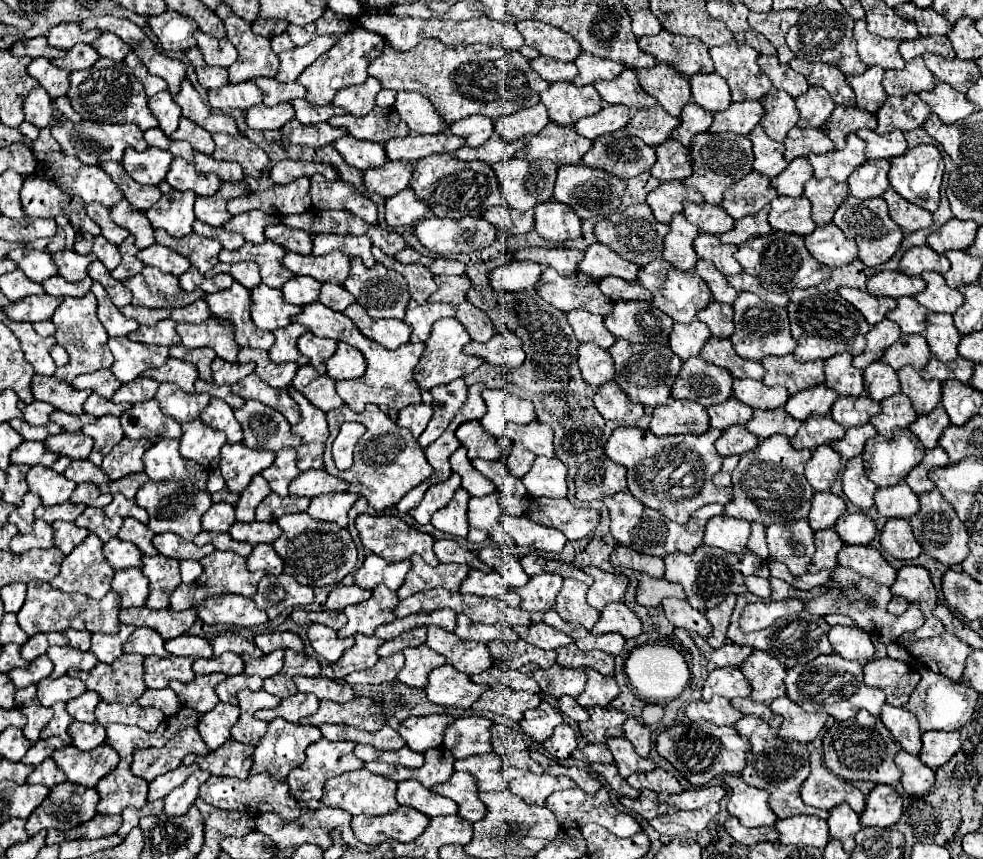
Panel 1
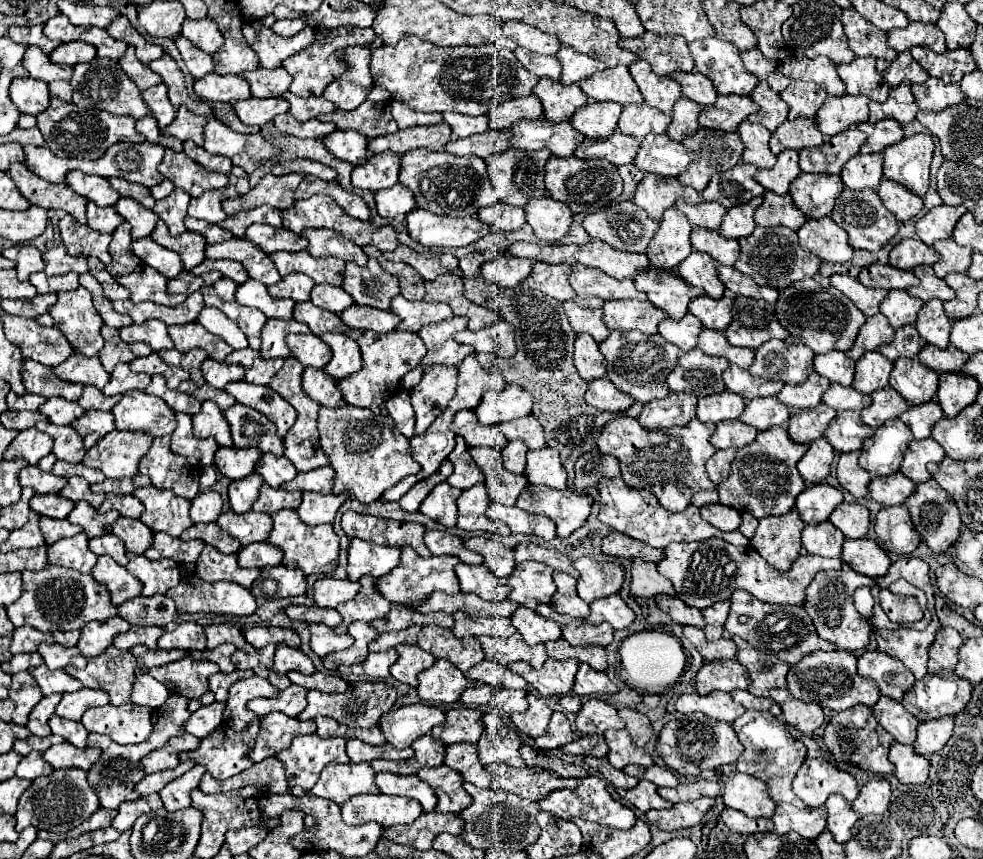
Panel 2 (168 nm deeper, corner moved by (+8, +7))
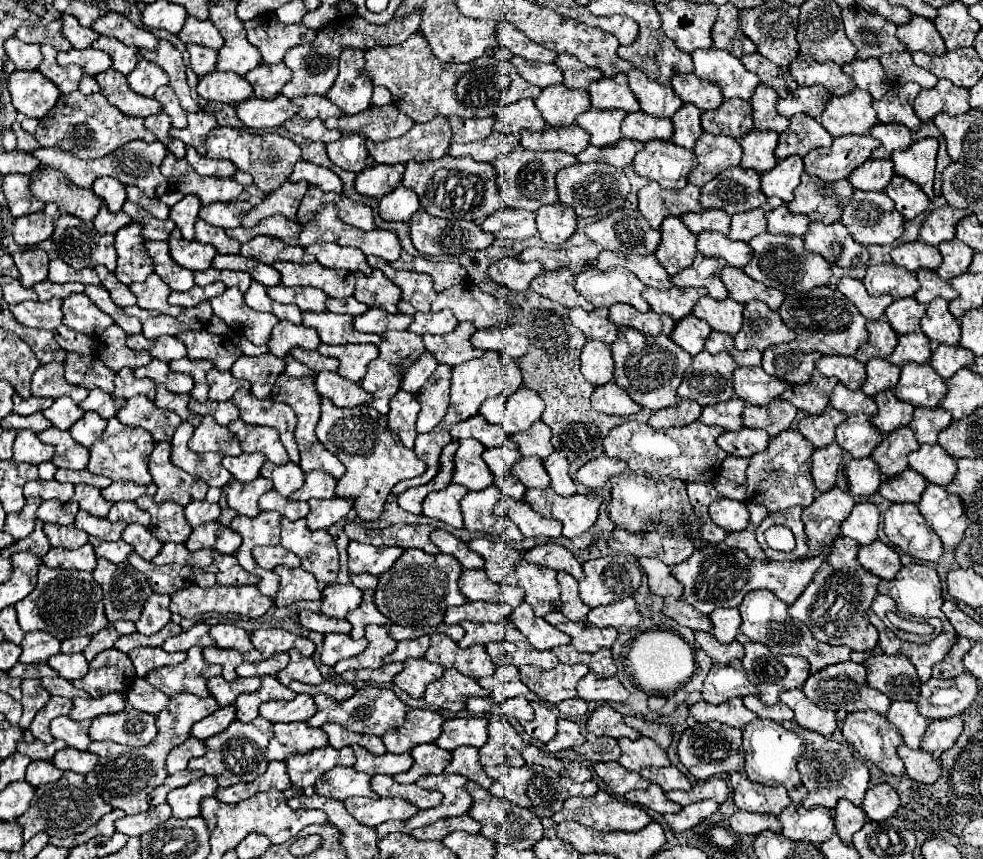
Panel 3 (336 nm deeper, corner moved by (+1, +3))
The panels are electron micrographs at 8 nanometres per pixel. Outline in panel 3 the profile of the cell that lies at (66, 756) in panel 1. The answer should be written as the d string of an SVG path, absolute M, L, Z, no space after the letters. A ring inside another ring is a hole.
M64 747L62 751L58 751L52 759L52 763L62 769L62 771L76 771L76 773L90 773L96 763L98 763L98 757L90 751L78 751L78 749L70 749L70 747Z

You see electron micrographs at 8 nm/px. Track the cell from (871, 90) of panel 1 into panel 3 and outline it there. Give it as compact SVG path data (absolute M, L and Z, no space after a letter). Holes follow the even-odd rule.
M854 59L852 63L846 63L842 71L854 79L856 87L866 89L874 99L882 99L890 89L890 79L878 59Z

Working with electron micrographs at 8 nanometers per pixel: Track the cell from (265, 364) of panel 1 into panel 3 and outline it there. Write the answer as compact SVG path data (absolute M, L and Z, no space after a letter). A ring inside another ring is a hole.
M242 355L236 359L230 373L238 379L248 379L252 383L252 395L258 399L266 399L272 391L276 377L284 371L286 363L276 355L260 355L260 357L246 357Z

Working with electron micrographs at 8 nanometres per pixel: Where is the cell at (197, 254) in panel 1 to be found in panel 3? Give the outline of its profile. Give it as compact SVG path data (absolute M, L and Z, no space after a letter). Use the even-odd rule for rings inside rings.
M178 229L172 231L170 239L170 255L172 259L190 271L204 271L212 265L212 259L216 255L216 249L212 245L202 245L198 241L186 241L182 239L182 233Z

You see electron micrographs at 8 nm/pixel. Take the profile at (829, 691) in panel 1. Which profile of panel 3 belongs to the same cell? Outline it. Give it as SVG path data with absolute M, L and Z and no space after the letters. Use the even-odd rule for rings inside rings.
M846 661L846 663L836 663L830 667L824 667L822 671L814 673L808 677L808 681L804 683L806 697L810 701L814 701L818 707L822 709L832 709L832 711L846 711L846 713L854 713L854 711L866 711L872 709L880 715L884 715L890 709L890 699L886 695L882 695L880 691L874 691L872 687L868 687L866 683L866 667L854 661Z

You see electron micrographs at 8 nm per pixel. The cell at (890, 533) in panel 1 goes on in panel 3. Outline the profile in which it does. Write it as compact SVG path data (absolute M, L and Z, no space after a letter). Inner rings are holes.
M896 503L886 511L884 533L892 545L920 561L932 563L938 561L944 553L942 541L912 503Z

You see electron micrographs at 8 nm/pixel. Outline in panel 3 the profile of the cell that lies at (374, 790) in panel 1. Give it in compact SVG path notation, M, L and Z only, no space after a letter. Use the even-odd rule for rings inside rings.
M334 767L328 773L324 773L318 783L314 785L314 791L318 795L330 797L330 799L338 799L344 801L348 797L360 795L360 797L378 797L372 789L370 789L370 775L366 773L358 773L354 767Z

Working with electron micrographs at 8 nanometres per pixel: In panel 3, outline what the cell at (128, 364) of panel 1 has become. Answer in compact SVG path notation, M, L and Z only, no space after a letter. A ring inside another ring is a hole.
M118 325L108 327L100 335L100 339L98 339L98 357L104 361L106 367L110 367L114 371L120 371L122 367L136 369L136 367L148 365L152 361L148 351L128 349L124 341L126 341L126 333Z

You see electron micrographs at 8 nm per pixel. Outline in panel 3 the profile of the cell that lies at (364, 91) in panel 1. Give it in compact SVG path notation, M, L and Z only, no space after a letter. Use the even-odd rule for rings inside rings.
M344 49L340 55L338 79L326 93L326 97L346 115L354 115L370 107L372 81L366 75L358 75L358 69L364 65L362 61L364 53L360 49Z

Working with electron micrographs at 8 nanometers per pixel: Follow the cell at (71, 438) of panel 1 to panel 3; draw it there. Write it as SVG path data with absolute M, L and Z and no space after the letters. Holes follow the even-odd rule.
M50 427L50 429L46 429L46 431L40 431L40 433L38 433L38 439L40 439L42 443L52 445L52 447L56 449L56 453L54 453L54 457L52 457L52 463L54 463L56 467L62 467L62 469L84 469L84 467L88 465L88 449L82 447L82 445L78 445L78 443L70 437L70 431L60 431L60 429L56 429L56 427Z

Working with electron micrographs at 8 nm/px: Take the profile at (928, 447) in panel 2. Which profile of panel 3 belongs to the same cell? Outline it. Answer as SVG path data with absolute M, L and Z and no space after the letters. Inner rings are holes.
M920 445L918 451L908 455L908 463L914 471L926 477L928 483L946 487L956 475L956 459L946 455L946 451L936 445Z

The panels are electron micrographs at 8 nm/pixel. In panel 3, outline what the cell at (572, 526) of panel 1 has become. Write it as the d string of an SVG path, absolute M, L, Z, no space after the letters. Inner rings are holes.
M530 489L526 491L526 501L532 505L534 511L538 511L544 517L556 519L564 525L562 535L568 539L574 539L588 531L596 519L598 509L604 501L602 495L574 495L574 497L562 497L554 493L552 489Z

